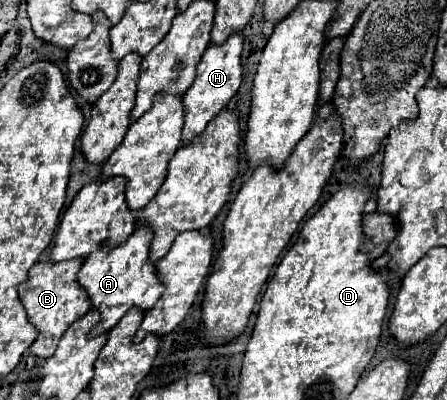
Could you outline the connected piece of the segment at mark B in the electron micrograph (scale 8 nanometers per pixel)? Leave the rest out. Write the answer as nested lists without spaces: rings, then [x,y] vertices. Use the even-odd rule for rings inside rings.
[[[72,258],[66,262],[36,262],[30,268],[30,278],[20,286],[20,300],[28,312],[30,322],[38,328],[38,338],[30,346],[30,352],[38,358],[48,358],[56,352],[58,340],[66,332],[66,328],[76,322],[82,314],[90,310],[90,298],[84,292],[84,286],[76,280],[78,270],[82,268],[82,258]]]

